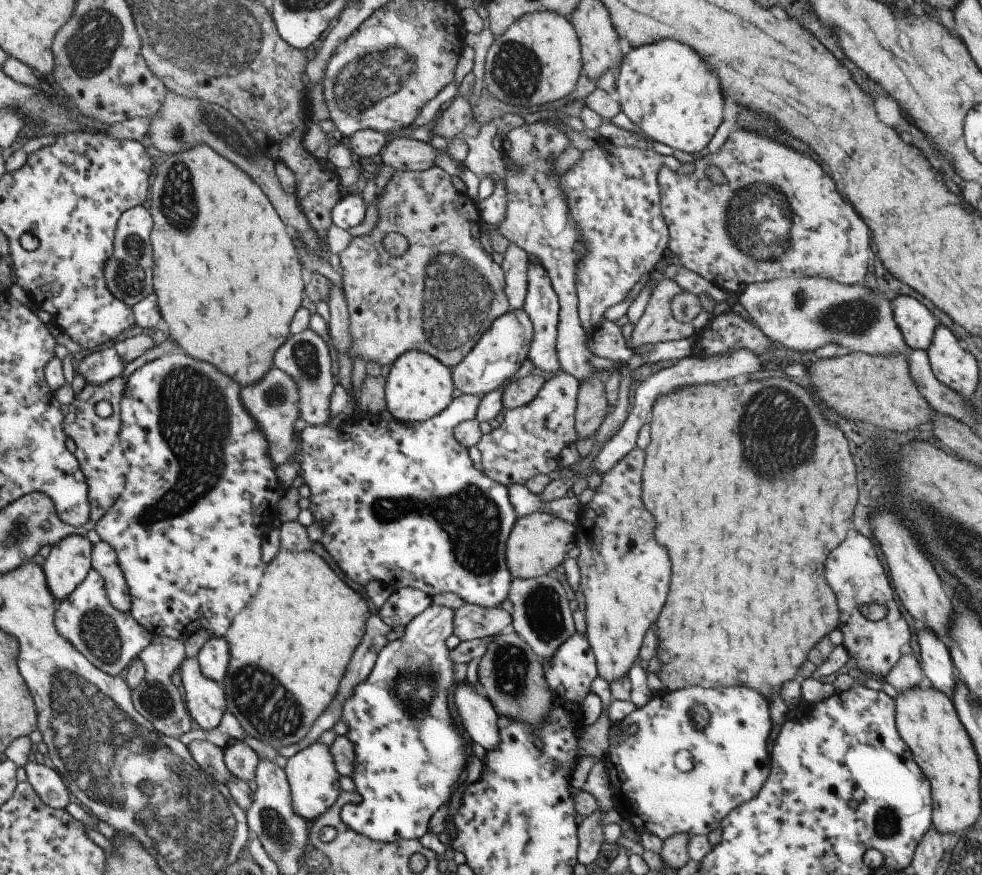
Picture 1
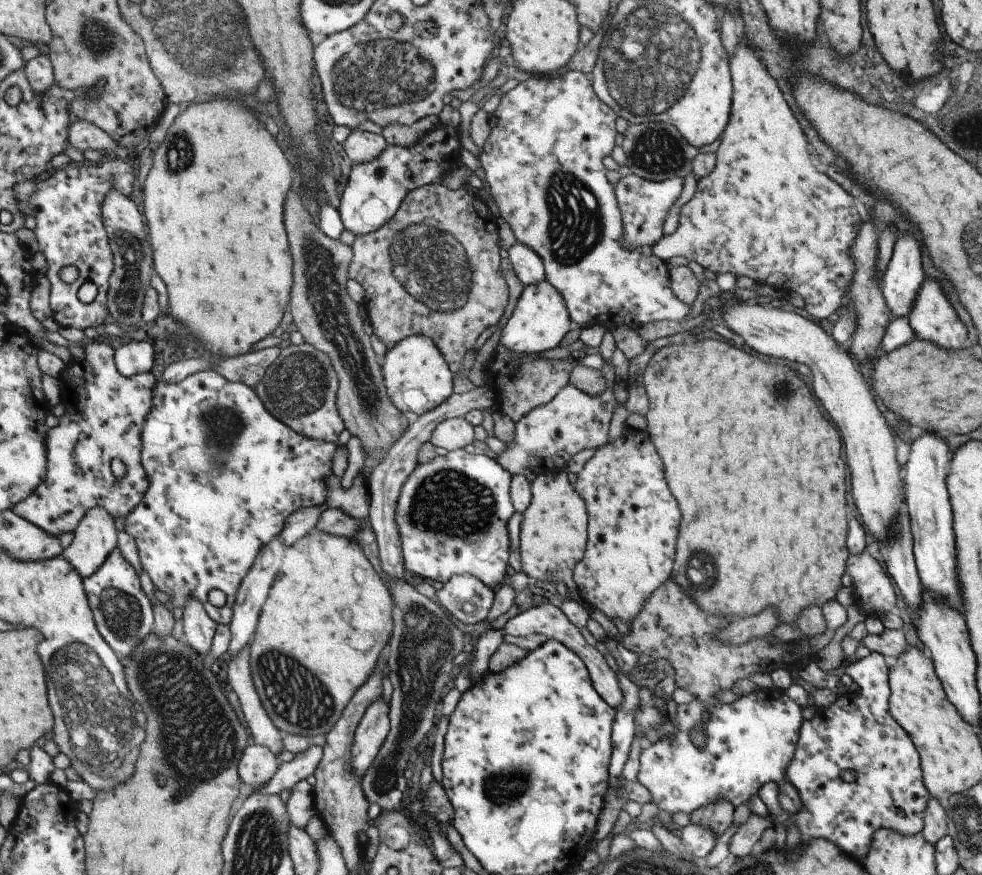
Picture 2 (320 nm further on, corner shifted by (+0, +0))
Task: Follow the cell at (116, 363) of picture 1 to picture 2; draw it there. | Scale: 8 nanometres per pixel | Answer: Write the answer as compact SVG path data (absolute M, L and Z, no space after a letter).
M141 339L132 340L117 348L116 365L126 377L150 373L155 366L155 348Z

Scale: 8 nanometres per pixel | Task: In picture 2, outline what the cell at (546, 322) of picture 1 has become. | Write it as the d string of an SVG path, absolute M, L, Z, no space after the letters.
M517 241L508 252L516 273L525 286L539 284L546 278L544 260L530 246Z

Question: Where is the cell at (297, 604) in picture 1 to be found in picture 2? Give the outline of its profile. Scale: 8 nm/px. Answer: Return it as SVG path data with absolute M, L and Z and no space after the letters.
M313 530L311 534L304 536L286 550L285 564L271 588L271 596L267 604L263 606L261 614L261 626L257 630L255 642L253 642L253 656L251 656L251 668L253 668L253 680L257 684L257 690L261 694L263 706L267 714L284 734L298 734L306 737L327 737L335 725L341 720L343 711L354 699L358 690L372 677L378 669L381 656L386 653L387 646L394 634L394 596L389 584L377 574L373 568L370 557L367 556L363 545L355 538L344 537L328 532Z

